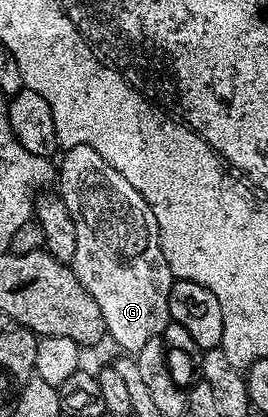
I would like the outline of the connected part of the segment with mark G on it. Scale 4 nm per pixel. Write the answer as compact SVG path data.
M72 146L61 158L62 163L59 161L56 166L56 190L76 228L76 256L72 263L74 275L80 284L84 284L88 296L96 300L100 316L104 316L109 341L114 341L122 349L119 351L136 352L144 348L148 340L162 338L166 326L171 325L168 292L176 279L168 268L168 260L164 260L156 216L152 216L148 200L144 200L144 196L140 196L140 192L136 192L136 188L132 188L132 184L128 184L128 180L124 180L124 176L120 176L120 172L116 172L116 168L96 152L96 148Z

